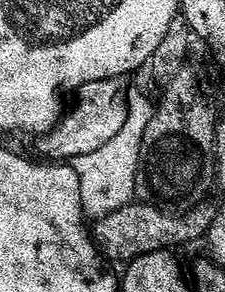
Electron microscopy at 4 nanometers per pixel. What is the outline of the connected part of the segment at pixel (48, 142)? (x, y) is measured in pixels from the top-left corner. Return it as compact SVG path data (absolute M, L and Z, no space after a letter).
M102 79L89 81L81 85L74 96L75 104L66 108L65 114L50 131L38 136L39 151L47 161L74 161L79 155L93 153L93 149L101 149L109 137L113 137L125 125L127 104L124 92L110 91L108 84Z

